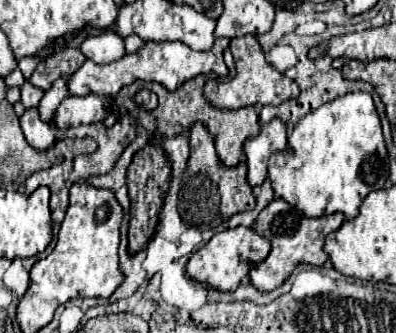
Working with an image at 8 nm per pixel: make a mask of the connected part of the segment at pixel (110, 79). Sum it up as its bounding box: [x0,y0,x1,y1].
[67,42,229,96]

